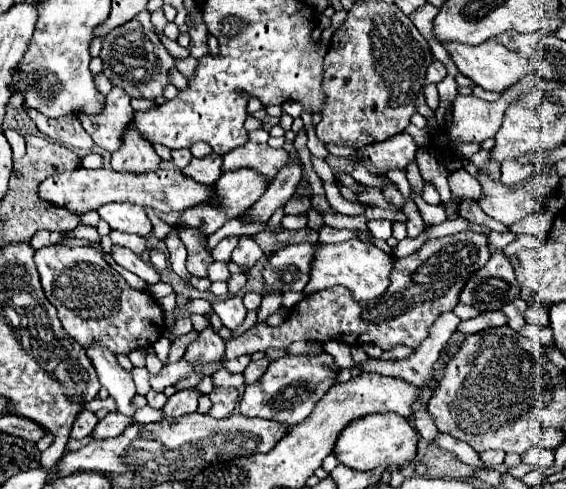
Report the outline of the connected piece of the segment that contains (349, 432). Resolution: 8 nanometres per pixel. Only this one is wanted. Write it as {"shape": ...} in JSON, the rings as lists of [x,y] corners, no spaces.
{"shape":[[[381,412],[381,414],[367,414],[351,424],[347,424],[341,434],[337,436],[333,454],[339,460],[339,464],[345,464],[353,470],[373,470],[377,466],[383,468],[403,468],[411,464],[417,450],[417,432],[403,416],[397,416],[393,412]]]}

